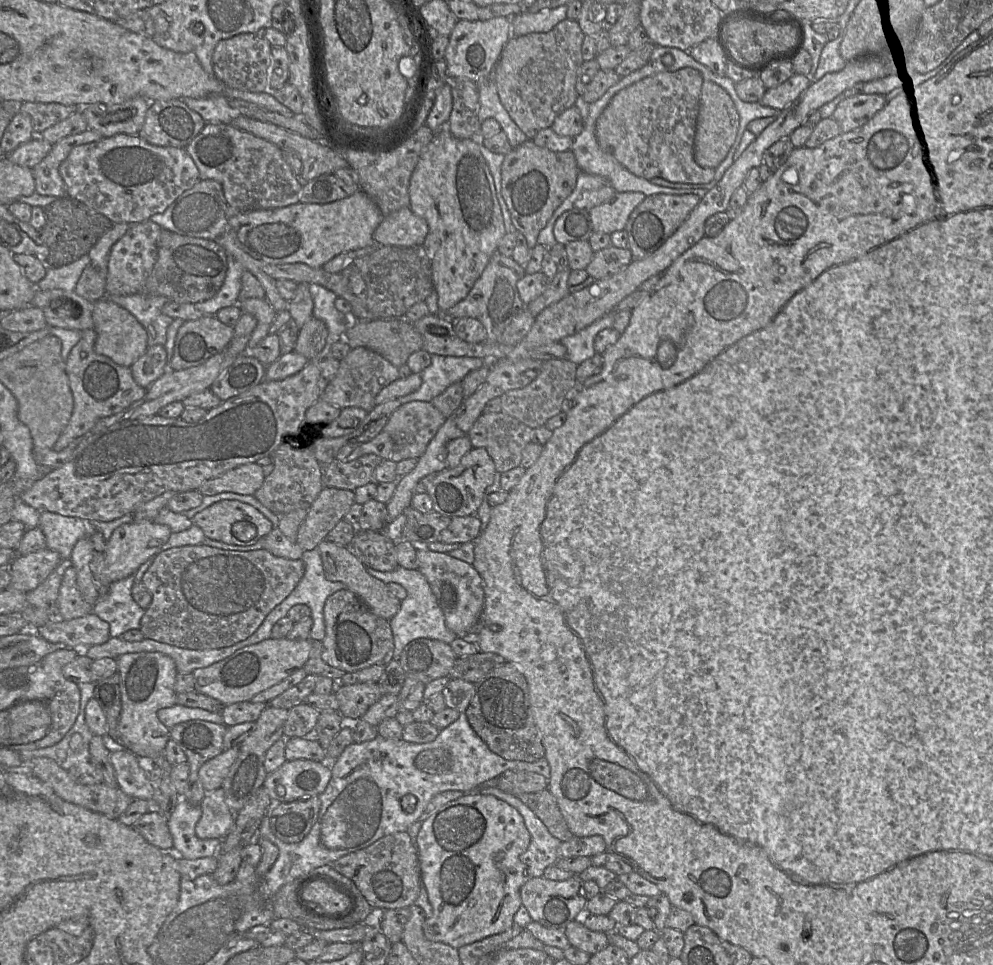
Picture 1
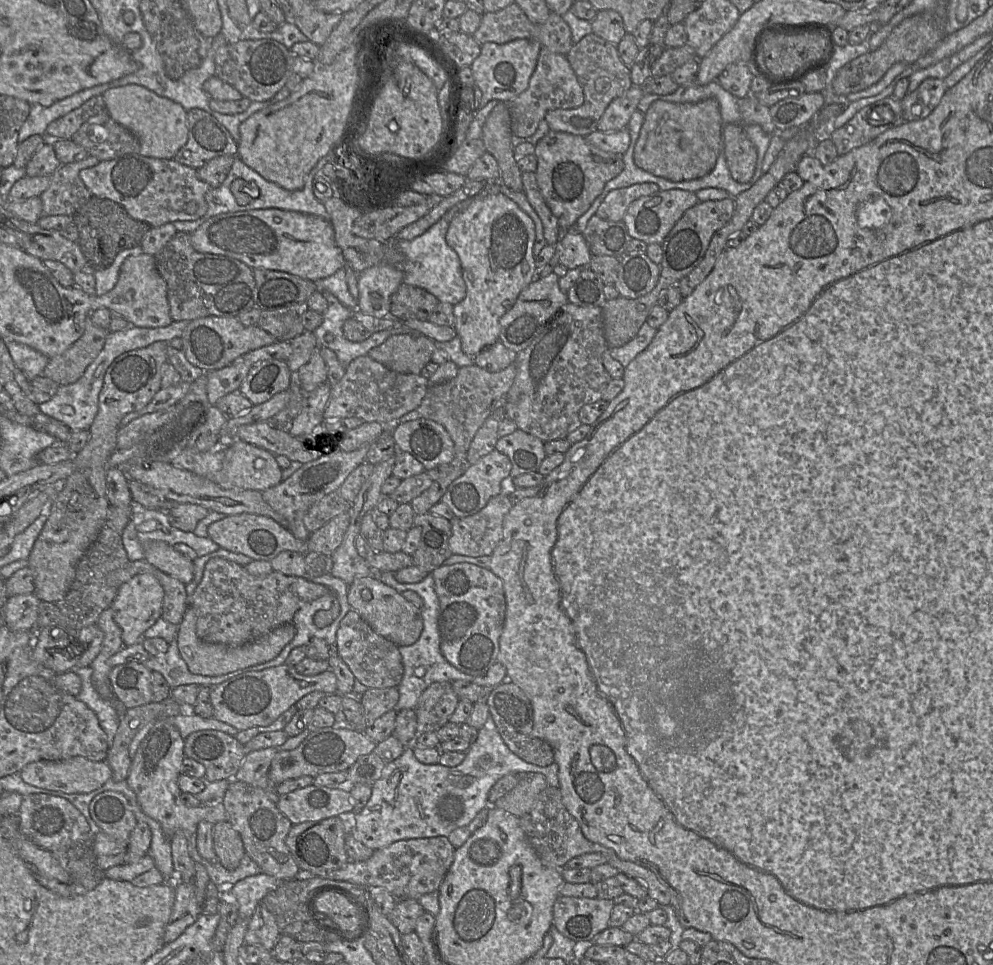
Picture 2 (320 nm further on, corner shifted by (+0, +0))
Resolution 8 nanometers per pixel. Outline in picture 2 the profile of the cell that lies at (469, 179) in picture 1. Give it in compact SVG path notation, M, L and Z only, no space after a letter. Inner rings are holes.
M485 188L472 198L465 210L451 220L445 237L448 245L459 256L466 284L465 298L454 305L454 329L461 339L464 353L473 358L484 348L499 341L501 317L513 307L519 294L538 276L534 254L535 224L517 203L501 191L486 192Z

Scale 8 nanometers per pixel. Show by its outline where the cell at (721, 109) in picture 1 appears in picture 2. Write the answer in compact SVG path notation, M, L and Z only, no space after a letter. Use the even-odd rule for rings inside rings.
M723 125L722 140L731 176L738 182L749 181L755 174L757 150L742 125Z

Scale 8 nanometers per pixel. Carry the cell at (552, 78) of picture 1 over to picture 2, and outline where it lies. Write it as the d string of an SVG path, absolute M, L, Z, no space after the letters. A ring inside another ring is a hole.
M593 33L574 43L565 57L583 89L584 103L573 109L551 110L545 115L544 120L551 131L587 136L597 131L598 122L608 105L633 86L630 67L620 59L616 45Z

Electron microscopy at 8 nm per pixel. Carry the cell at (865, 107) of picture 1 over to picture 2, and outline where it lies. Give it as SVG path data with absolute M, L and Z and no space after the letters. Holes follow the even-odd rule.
M930 78L901 99L903 121L924 119L939 105L949 88L944 80Z

